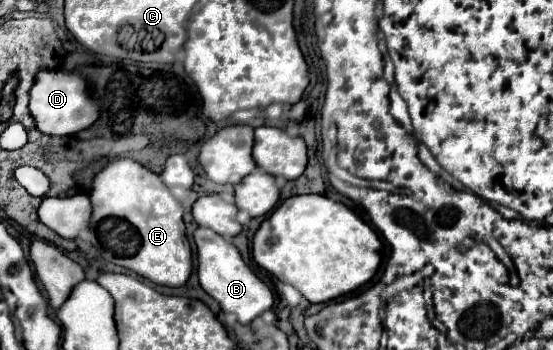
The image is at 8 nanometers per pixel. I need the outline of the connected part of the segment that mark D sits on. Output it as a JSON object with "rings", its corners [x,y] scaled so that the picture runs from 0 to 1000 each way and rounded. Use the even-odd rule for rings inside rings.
{"rings":[[[71,197],[63,237],[52,260],[52,317],[63,346],[63,363],[81,386],[139,386],[150,369],[161,369],[179,340],[175,289],[161,277],[154,226],[136,203],[114,197]]]}

